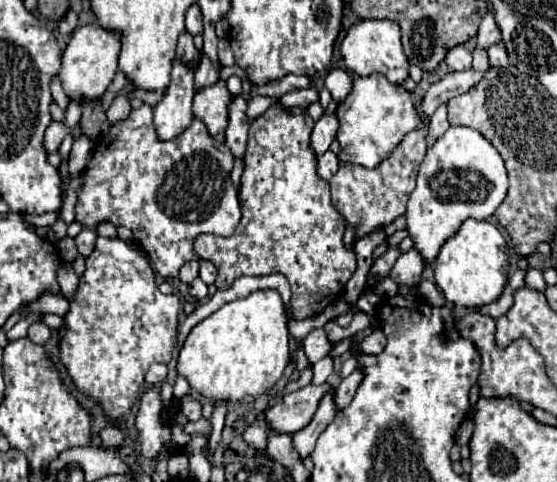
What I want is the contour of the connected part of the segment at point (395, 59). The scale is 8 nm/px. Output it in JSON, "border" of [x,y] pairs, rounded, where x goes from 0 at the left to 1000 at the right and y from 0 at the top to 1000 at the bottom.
{"border":[[[646,41],[614,83],[610,108],[618,116],[621,141],[643,158],[664,158],[668,149],[682,149],[704,174],[722,174],[732,162],[736,133],[718,91],[718,54],[704,41]]]}

